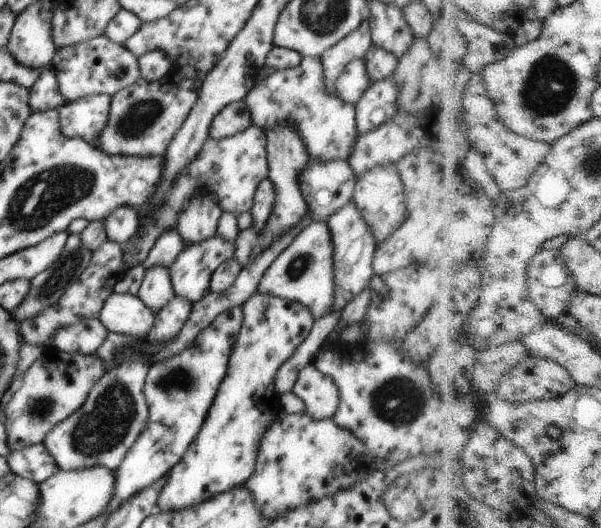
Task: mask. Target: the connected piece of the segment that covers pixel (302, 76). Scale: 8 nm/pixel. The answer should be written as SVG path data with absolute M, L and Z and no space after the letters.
M303 57L294 69L276 70L264 81L253 85L243 98L251 115L251 124L264 133L276 125L290 125L302 137L306 151L312 159L320 161L348 161L357 140L355 106L348 104L338 95L326 91L322 75L321 57Z

